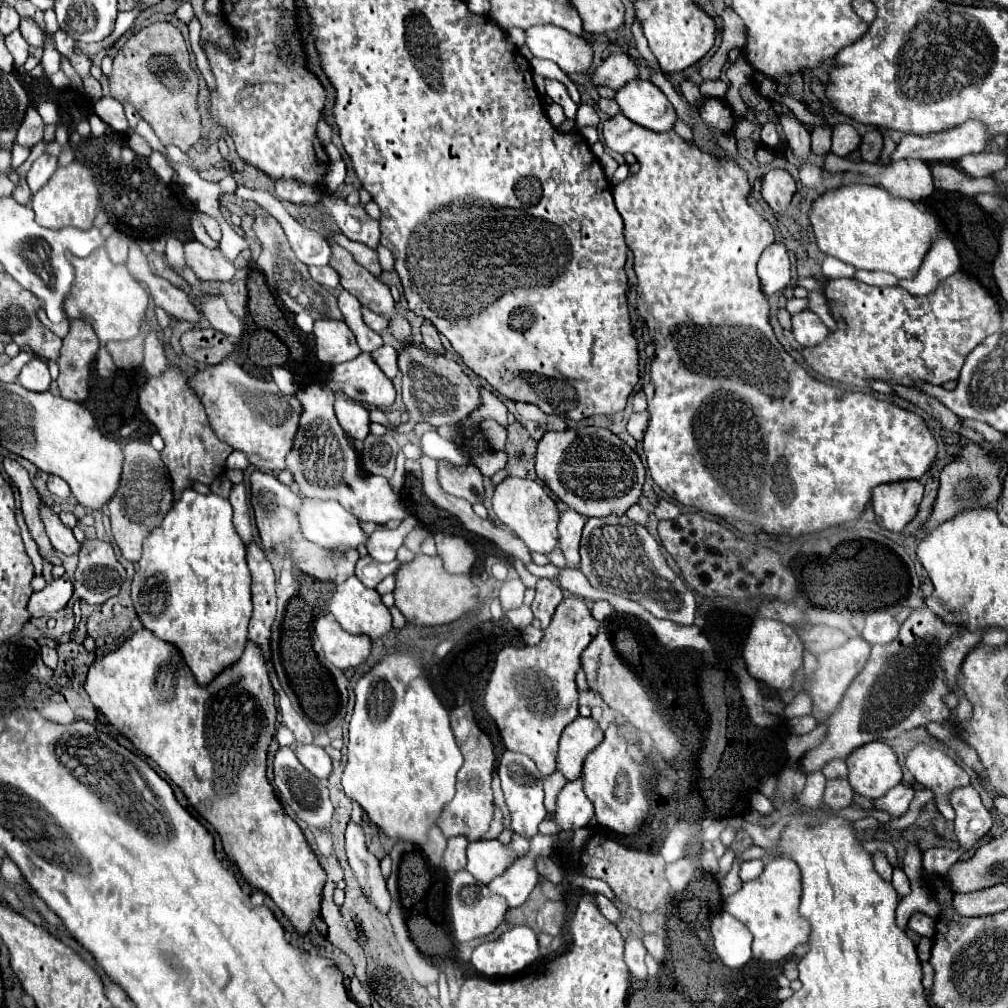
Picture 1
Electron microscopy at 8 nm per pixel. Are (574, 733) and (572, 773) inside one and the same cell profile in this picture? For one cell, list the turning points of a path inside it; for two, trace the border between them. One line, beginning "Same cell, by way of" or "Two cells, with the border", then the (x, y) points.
Same cell, by way of (577, 744)

